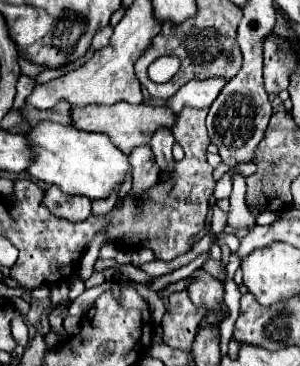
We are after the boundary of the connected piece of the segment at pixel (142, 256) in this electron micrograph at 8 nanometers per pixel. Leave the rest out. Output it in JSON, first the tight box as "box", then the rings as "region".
{"box":[131,248,154,266],"region":[[[139,248],[132,253],[132,261],[131,264],[134,266],[141,265],[145,262],[148,262],[154,259],[153,252],[147,248]]]}

